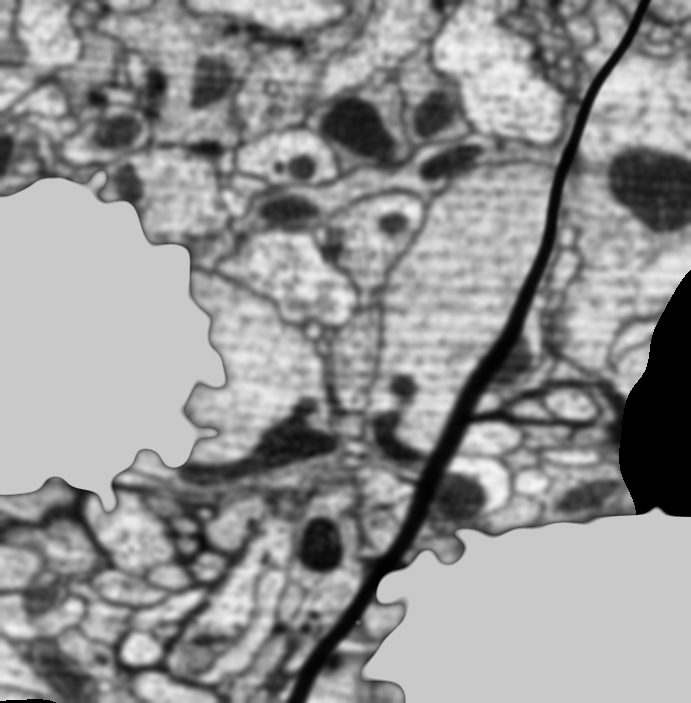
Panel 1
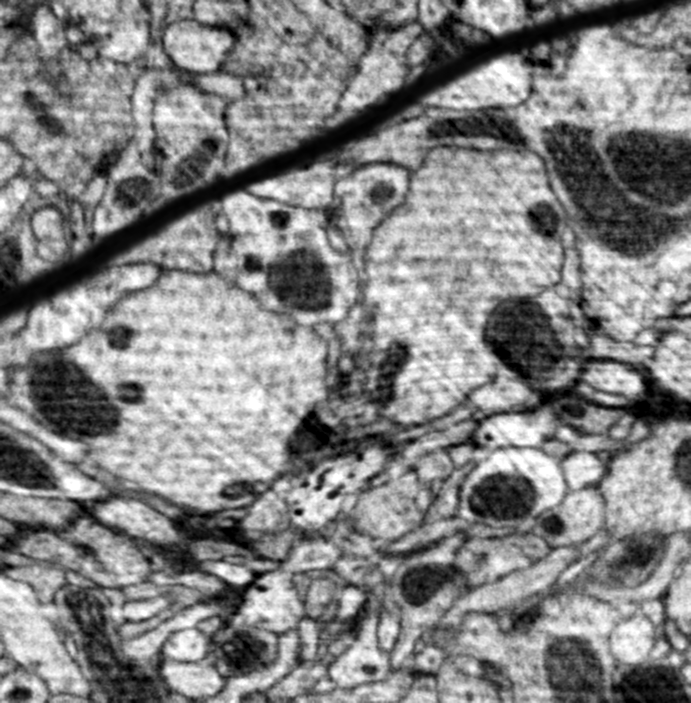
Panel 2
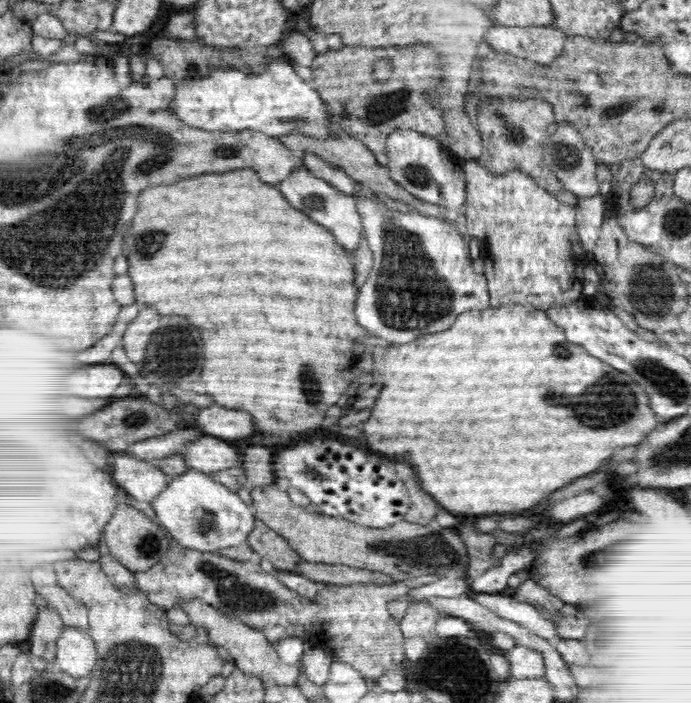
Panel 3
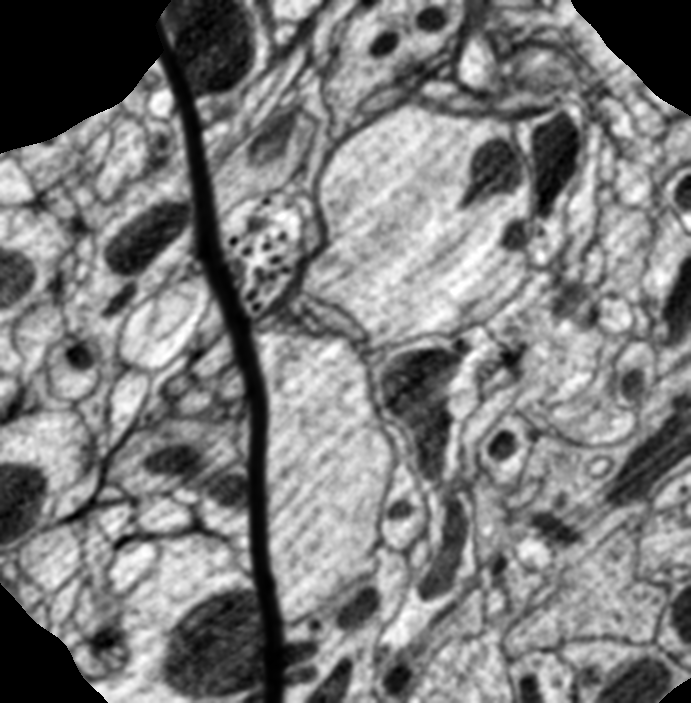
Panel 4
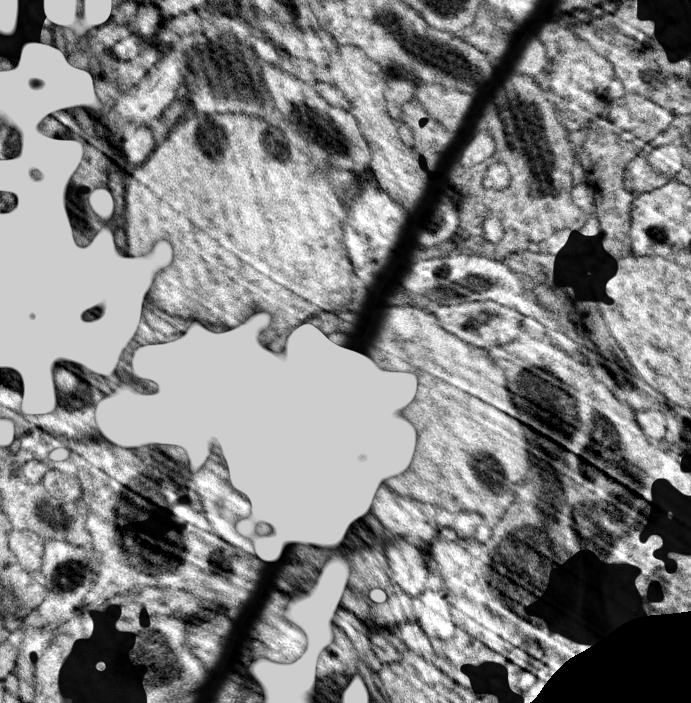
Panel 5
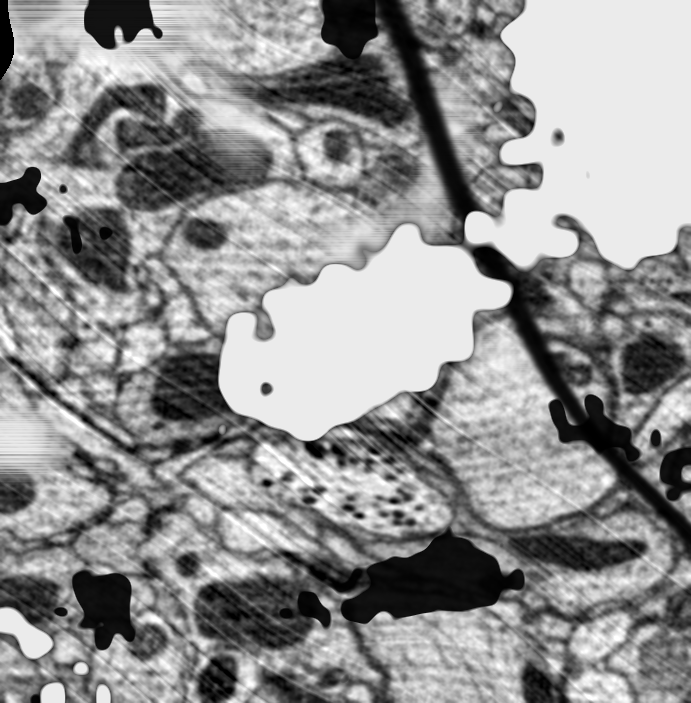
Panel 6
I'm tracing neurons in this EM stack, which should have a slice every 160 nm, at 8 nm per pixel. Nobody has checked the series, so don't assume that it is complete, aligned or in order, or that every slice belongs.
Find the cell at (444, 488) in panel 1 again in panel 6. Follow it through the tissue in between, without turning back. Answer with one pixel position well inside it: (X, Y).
(248, 532)

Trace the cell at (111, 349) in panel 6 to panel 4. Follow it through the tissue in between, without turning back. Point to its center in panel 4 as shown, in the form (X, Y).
(133, 556)

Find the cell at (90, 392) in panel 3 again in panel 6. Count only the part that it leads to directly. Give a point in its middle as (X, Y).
(142, 344)

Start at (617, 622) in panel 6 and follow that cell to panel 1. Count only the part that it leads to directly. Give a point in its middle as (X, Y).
(141, 649)

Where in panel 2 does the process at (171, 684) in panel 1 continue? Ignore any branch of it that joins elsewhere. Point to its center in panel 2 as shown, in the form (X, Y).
(203, 679)

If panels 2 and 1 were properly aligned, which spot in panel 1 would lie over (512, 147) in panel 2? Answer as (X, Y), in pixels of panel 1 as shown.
(529, 174)

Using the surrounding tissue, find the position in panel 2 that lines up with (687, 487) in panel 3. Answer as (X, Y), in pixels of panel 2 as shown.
(3, 489)

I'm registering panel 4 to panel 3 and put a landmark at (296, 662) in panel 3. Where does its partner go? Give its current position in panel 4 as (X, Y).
(146, 166)

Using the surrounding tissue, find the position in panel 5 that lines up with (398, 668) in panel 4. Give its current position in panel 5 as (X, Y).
(627, 378)

